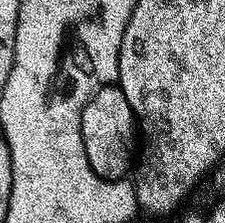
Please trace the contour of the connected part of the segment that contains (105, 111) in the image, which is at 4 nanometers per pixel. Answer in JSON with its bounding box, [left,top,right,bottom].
[82,84,138,180]

